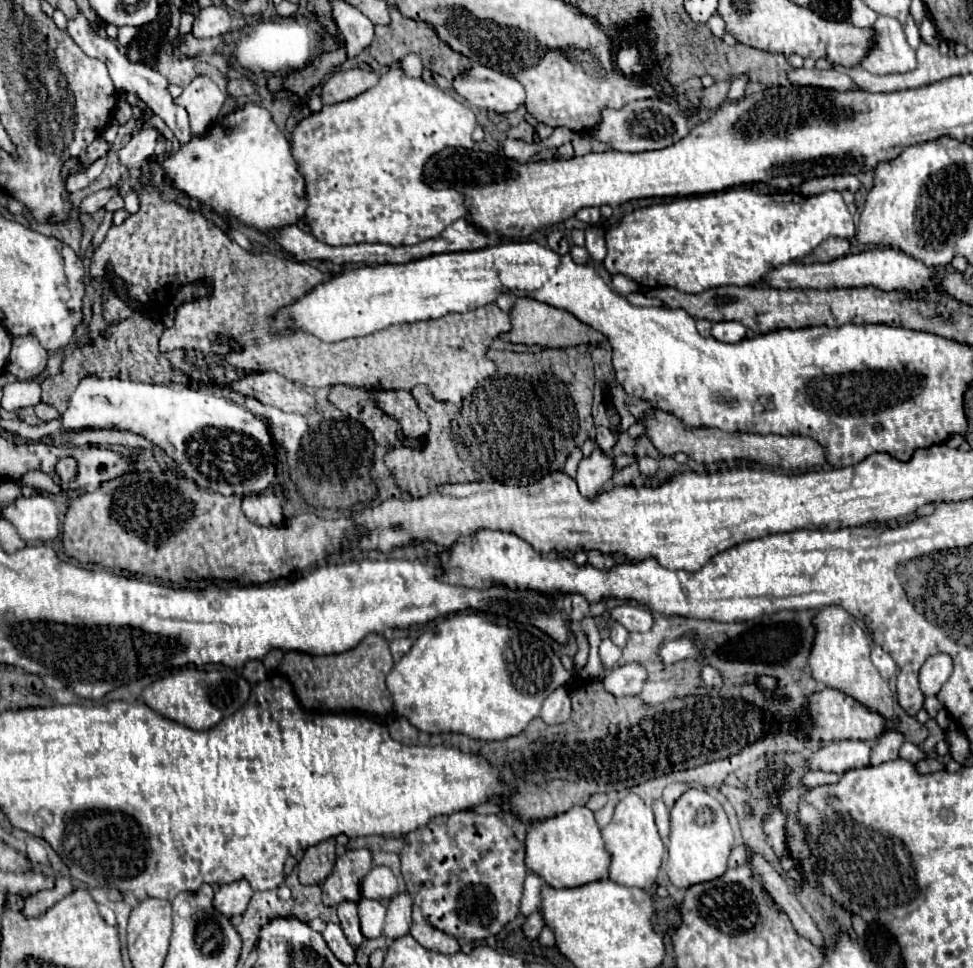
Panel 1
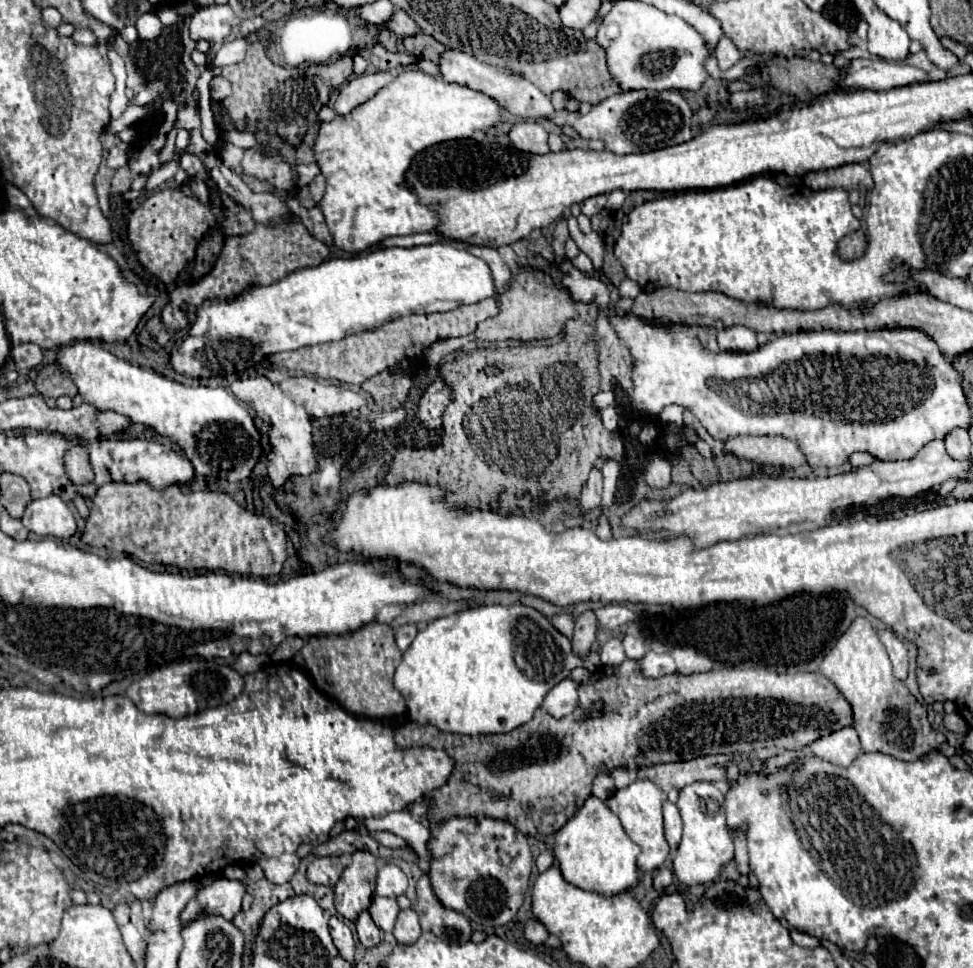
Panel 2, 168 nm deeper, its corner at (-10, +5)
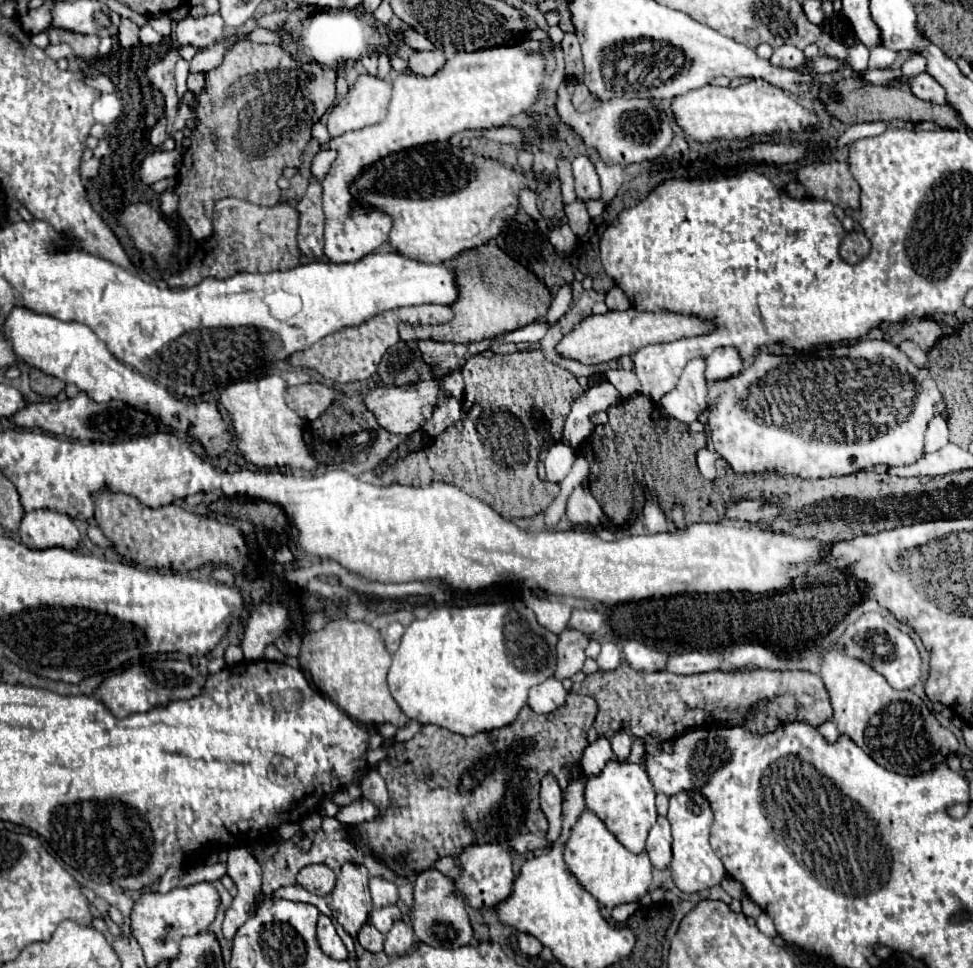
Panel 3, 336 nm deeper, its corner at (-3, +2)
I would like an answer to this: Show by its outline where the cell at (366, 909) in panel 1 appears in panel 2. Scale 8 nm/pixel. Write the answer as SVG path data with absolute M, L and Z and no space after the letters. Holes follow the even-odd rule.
M374 896L374 898L372 898L372 904L370 904L370 908L368 908L368 912L370 912L374 924L376 924L380 930L384 930L384 932L390 934L392 928L394 928L394 922L396 922L396 916L398 916L400 908L398 908L398 904L396 904L394 898Z

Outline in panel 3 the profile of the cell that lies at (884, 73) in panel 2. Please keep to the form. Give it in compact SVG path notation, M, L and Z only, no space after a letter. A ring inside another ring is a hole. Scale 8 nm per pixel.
M921 73L913 79L907 81L907 87L913 95L917 95L923 101L931 101L937 105L945 105L947 103L947 93L945 89L929 75L929 73Z

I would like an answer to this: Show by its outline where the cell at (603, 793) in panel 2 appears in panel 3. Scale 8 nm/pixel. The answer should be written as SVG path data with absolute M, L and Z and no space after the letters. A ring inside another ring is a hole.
M595 739L593 743L589 743L589 747L585 747L583 757L581 757L581 765L585 775L599 775L599 771L605 767L605 763L609 759L613 759L615 753L611 749L611 739Z

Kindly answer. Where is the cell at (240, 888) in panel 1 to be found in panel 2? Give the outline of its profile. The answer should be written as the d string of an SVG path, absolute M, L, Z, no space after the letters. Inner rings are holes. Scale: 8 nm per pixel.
M218 878L210 886L202 888L184 908L182 922L190 922L196 914L220 914L226 920L232 920L242 908L242 898L246 894L246 884L240 880Z

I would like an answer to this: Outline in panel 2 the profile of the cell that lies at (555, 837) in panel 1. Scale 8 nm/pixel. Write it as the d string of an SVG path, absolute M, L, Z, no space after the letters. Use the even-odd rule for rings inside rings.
M590 796L572 816L572 820L552 834L550 848L564 880L582 890L612 896L622 890L630 890L640 880L636 870L636 856L640 854L640 848L628 838L620 820L610 812L610 808L596 796Z

